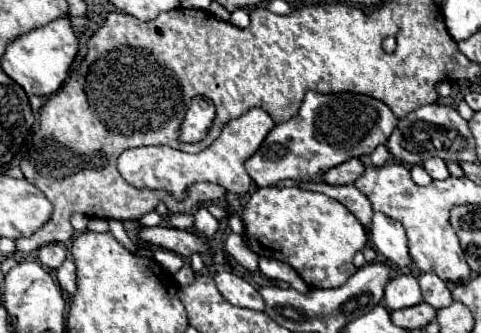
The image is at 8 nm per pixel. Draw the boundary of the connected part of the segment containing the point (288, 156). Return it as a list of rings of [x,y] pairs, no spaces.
[[[307,91],[299,113],[269,131],[257,153],[245,161],[245,169],[257,187],[271,187],[283,179],[317,181],[327,169],[353,157],[371,155],[375,147],[385,145],[397,121],[393,111],[373,97]]]

